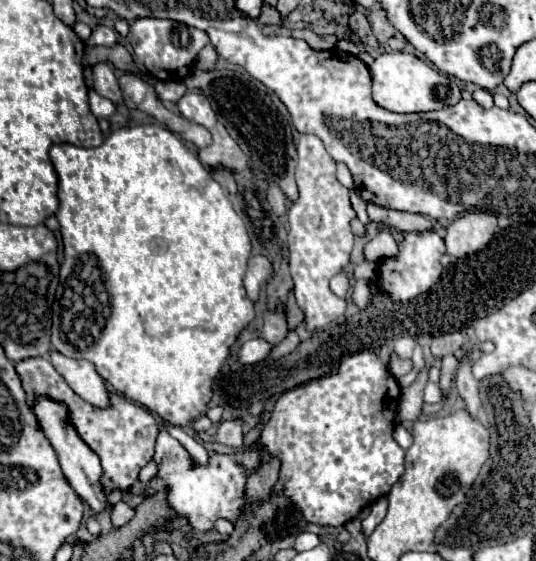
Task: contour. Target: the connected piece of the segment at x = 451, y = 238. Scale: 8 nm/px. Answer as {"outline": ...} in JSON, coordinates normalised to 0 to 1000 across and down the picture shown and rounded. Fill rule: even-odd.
{"outline":[[[869,376],[836,405],[832,451],[847,458],[892,451],[933,412],[924,380]]]}

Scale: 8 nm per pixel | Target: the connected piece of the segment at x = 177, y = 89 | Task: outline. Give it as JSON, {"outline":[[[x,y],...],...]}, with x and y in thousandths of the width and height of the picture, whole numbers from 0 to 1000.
{"outline":[[[295,144],[291,166],[295,166],[299,176],[328,184],[347,166],[347,152],[340,144]]]}

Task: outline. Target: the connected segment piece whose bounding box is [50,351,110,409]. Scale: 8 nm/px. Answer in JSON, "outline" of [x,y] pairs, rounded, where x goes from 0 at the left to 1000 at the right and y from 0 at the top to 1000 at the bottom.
{"outline":[[[97,626],[93,643],[142,704],[149,704],[157,715],[164,715],[187,729],[201,729],[205,697],[168,643],[131,640],[131,636],[112,633],[108,626]]]}

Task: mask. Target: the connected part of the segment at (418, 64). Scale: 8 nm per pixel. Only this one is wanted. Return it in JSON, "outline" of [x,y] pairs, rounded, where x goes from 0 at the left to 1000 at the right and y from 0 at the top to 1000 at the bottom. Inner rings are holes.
{"outline":[[[713,94],[690,116],[694,134],[694,173],[701,187],[735,198],[735,201],[780,201],[780,198],[813,198],[840,187],[851,187],[858,173],[854,152],[836,141],[828,130],[810,127],[776,98],[765,94]]]}

